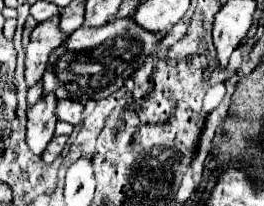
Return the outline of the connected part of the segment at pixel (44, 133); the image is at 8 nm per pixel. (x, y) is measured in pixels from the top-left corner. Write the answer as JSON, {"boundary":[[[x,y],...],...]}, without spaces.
{"boundary":[[[46,96],[44,100],[36,102],[34,108],[28,110],[26,144],[36,156],[42,156],[42,152],[46,150],[48,142],[54,136],[54,124],[56,124],[54,108],[56,108],[56,98]]]}

